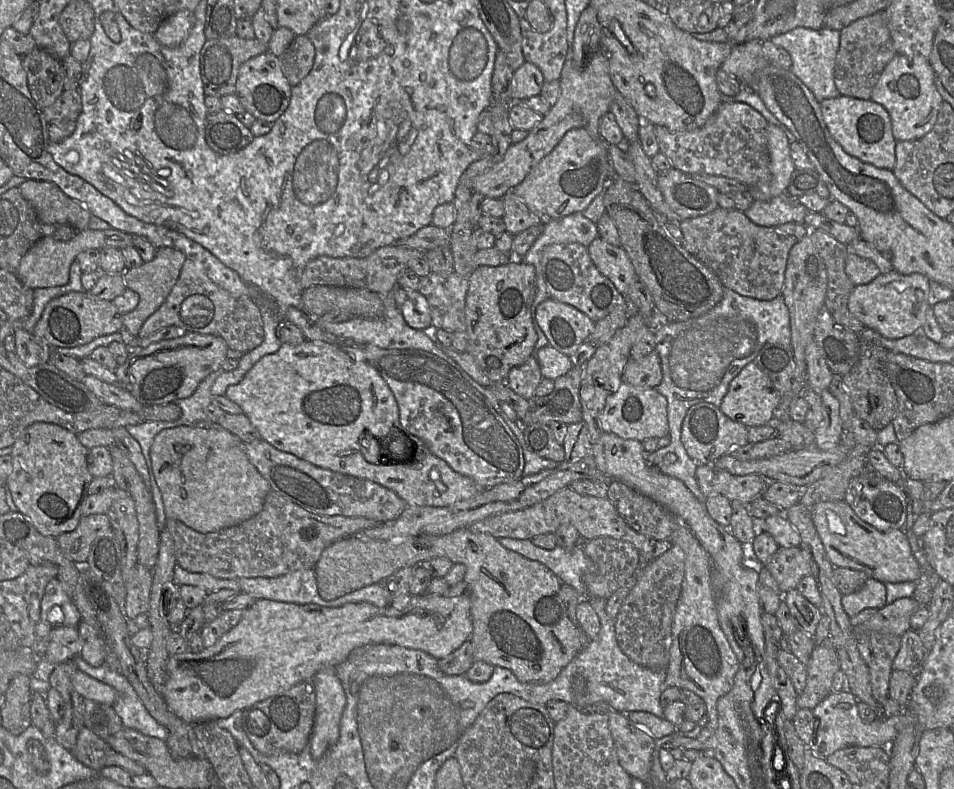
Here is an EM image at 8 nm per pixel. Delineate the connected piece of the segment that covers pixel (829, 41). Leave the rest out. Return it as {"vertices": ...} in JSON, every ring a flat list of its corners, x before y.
{"vertices":[[796,27,775,35,770,40,789,53,792,61,790,71,805,84,819,103,824,99,840,95,834,83,834,67,839,49,840,31,826,27,820,29]]}

